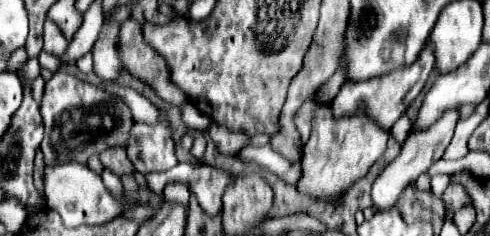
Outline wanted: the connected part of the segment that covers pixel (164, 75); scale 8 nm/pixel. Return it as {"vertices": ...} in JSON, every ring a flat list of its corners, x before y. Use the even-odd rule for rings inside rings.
{"vertices":[[128,19,122,23,120,57,126,69,132,71,134,77,146,81,158,93,158,97,162,97,164,101,176,107,182,107,184,103,188,103,188,97,184,95,184,91,180,91,180,87,176,87,174,81,170,79,170,71,164,57,158,55,158,51,154,51,144,41,142,23,136,19]]}

